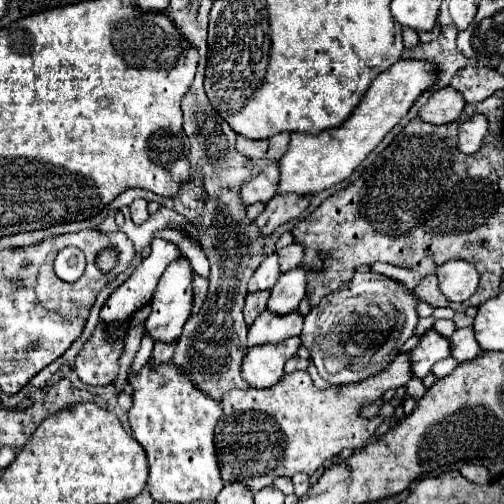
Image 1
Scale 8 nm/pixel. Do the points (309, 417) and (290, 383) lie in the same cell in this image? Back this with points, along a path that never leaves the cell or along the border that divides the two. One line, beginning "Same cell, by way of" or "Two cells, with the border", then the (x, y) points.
Same cell, by way of (307, 399)

